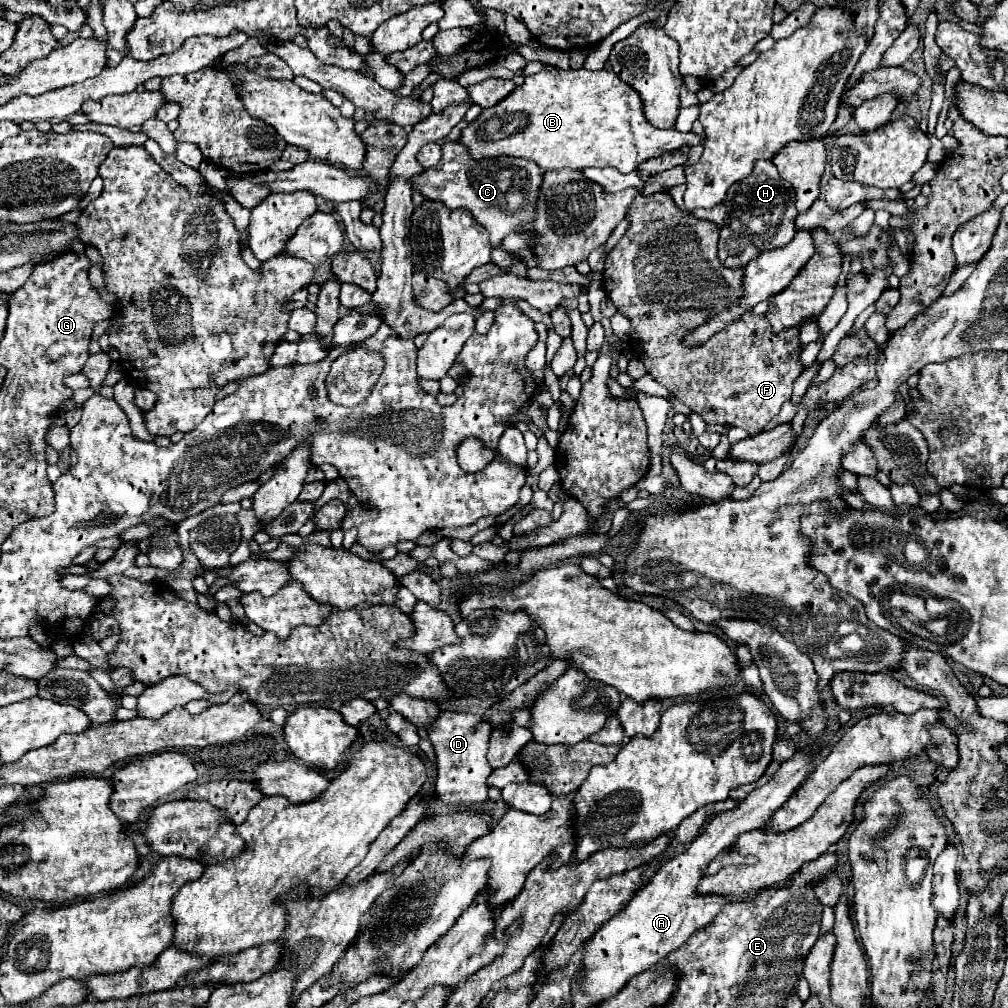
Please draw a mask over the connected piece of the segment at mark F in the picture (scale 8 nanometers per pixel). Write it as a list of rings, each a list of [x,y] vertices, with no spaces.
[[[657,192],[657,194],[651,194],[651,196],[643,196],[643,194],[637,194],[627,210],[627,222],[629,222],[629,228],[625,232],[625,236],[619,240],[619,244],[615,246],[615,250],[607,256],[605,260],[605,272],[603,272],[603,286],[605,286],[605,292],[607,296],[611,298],[611,302],[617,306],[617,310],[631,320],[631,348],[635,352],[639,352],[647,372],[659,382],[663,384],[677,400],[681,400],[685,406],[689,406],[695,414],[699,414],[705,424],[731,424],[731,426],[739,426],[739,428],[745,428],[751,436],[757,434],[759,430],[763,430],[781,410],[781,406],[791,398],[791,388],[793,388],[793,382],[795,378],[801,374],[801,362],[799,362],[799,354],[801,354],[801,346],[799,346],[799,334],[797,332],[779,332],[779,334],[773,334],[771,330],[771,324],[767,322],[765,316],[753,316],[751,312],[743,318],[739,318],[735,324],[729,324],[727,328],[723,328],[723,332],[719,332],[719,336],[713,336],[711,340],[707,340],[707,344],[703,348],[697,348],[695,352],[687,352],[687,348],[683,348],[683,344],[679,344],[679,336],[683,336],[683,332],[691,332],[691,328],[695,328],[695,324],[703,324],[703,320],[709,320],[713,316],[713,312],[721,312],[723,306],[731,304],[731,300],[735,300],[735,296],[739,296],[739,280],[743,280],[743,270],[735,270],[735,268],[725,268],[719,258],[717,258],[717,242],[719,242],[719,228],[717,224],[709,222],[709,220],[699,220],[695,218],[691,212],[687,210],[679,210],[675,206],[675,202],[671,200],[671,196],[667,192]]]

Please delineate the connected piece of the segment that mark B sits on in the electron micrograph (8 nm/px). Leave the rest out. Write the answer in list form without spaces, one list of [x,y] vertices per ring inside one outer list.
[[[543,68],[541,72],[527,76],[523,86],[517,86],[511,96],[501,100],[495,108],[483,110],[479,118],[467,124],[461,130],[459,142],[469,150],[473,160],[485,158],[499,158],[499,156],[513,156],[513,158],[529,158],[543,170],[561,170],[561,168],[605,168],[613,166],[619,172],[627,174],[637,170],[643,160],[655,158],[663,152],[679,150],[683,144],[695,146],[703,142],[697,134],[681,134],[677,130],[657,130],[643,120],[641,100],[639,94],[623,84],[619,76],[607,70],[591,72],[591,70],[557,70],[557,68]]]

